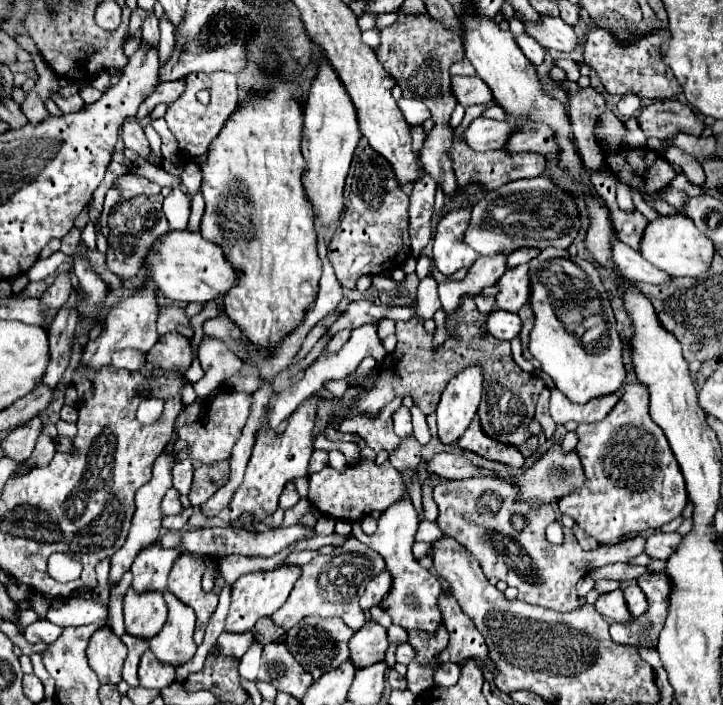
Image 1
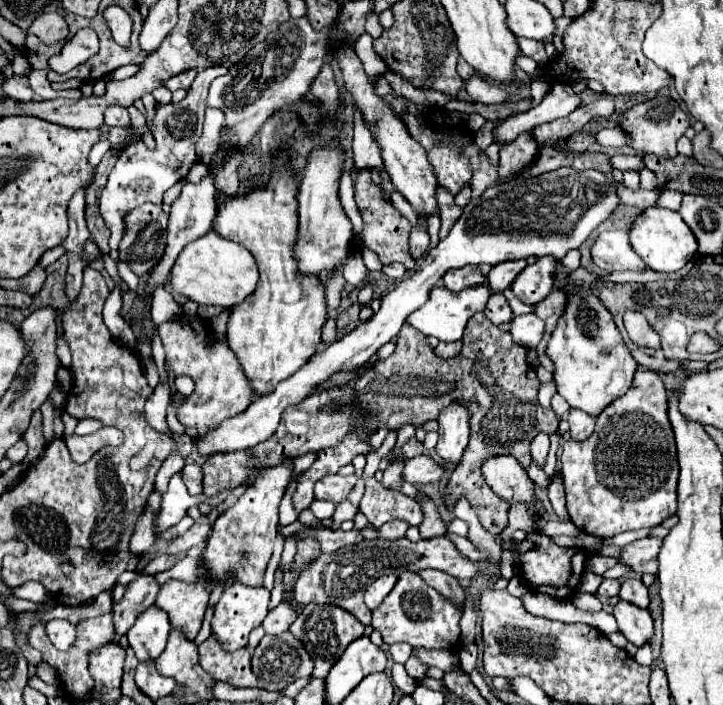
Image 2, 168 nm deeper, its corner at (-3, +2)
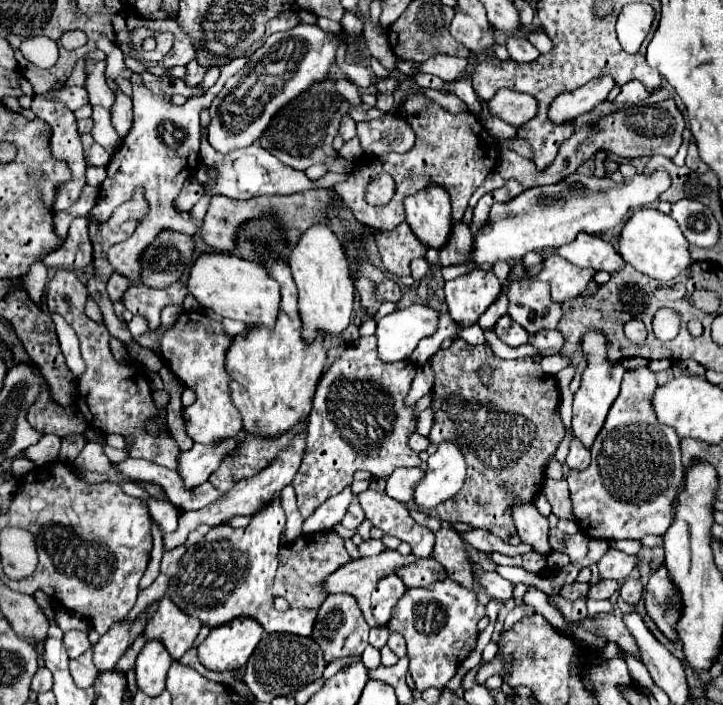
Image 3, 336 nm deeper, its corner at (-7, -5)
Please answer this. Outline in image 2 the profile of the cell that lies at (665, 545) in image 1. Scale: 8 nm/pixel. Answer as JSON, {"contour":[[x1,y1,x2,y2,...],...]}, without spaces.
{"contour":[[643,538,643,540,635,540,631,544,625,546,623,554,619,556,621,564,631,566,637,574,645,574,645,572,657,572,659,566,659,550,663,546,663,538]]}

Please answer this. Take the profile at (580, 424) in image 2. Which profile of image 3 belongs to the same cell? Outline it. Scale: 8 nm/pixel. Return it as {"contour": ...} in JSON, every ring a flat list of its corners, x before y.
{"contour":[[579,439,571,441,571,449,567,455,567,467,575,471,583,471,589,467,589,451,579,443]]}

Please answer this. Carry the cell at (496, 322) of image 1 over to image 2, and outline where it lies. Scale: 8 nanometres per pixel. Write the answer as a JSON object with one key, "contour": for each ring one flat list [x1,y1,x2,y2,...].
{"contour":[[535,314,515,316,509,322,509,334,517,344,523,344,525,348,535,348,543,336,543,320,539,320]]}

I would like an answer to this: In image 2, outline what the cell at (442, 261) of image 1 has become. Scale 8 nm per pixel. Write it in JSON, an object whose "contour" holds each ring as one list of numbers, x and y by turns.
{"contour":[[465,266,465,268,449,270,443,276,443,284,447,288,453,288,455,292,459,292,463,288,469,288,469,286,475,286,475,284,481,284,483,280,485,280,485,276,475,266]]}

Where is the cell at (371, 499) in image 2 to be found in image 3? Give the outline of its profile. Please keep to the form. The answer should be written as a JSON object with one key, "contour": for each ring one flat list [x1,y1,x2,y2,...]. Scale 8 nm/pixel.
{"contour":[[369,489,360,493,358,499,373,527,379,527,383,533,395,535,397,539,409,543,411,555,421,559,431,557,435,535,429,529,417,525,403,503,395,503,395,499,385,492]]}

